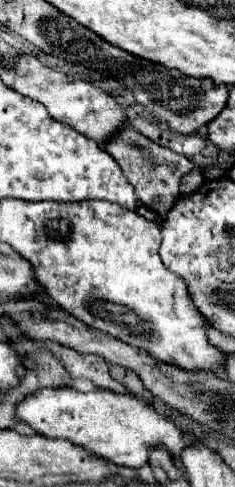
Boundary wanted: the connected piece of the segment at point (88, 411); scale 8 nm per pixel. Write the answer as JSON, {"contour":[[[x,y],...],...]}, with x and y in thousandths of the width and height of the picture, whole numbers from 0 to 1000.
{"contour":[[[191,797],[106,817],[72,834],[72,854],[200,899],[294,903],[498,957],[549,961],[634,953],[634,932],[660,916],[694,916],[728,940],[770,945],[779,920],[813,912],[813,903],[787,899],[787,883],[736,862],[668,850],[651,834],[574,813],[472,801],[328,805],[311,797]]]}

